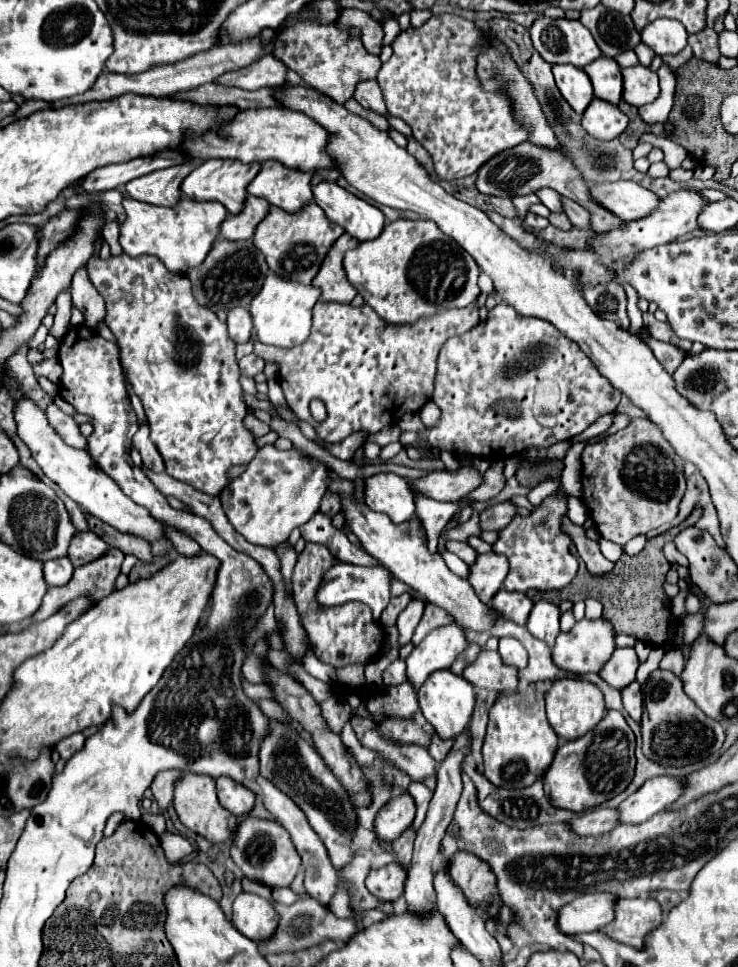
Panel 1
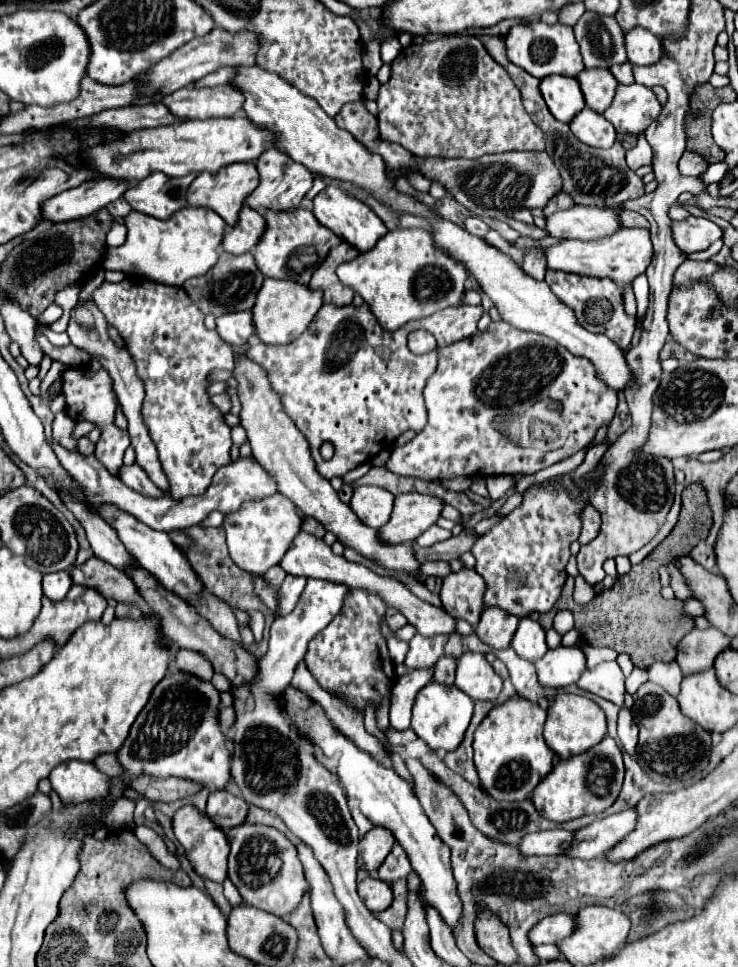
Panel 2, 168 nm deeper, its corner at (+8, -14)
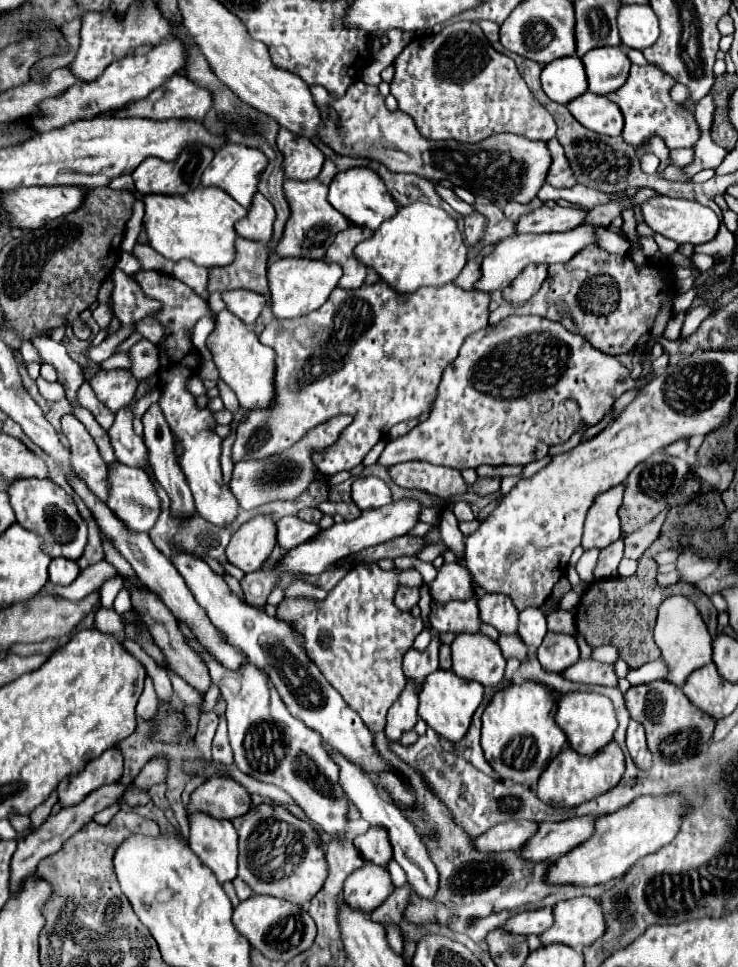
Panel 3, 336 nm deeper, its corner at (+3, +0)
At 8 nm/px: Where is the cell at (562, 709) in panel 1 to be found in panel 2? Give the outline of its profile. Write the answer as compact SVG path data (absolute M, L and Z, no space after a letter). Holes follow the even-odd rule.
M560 693L556 695L554 703L548 707L548 717L544 723L544 739L546 745L560 757L572 757L576 753L582 753L596 743L600 743L606 735L606 717L604 711L590 701L588 697L582 695L572 695L572 693Z

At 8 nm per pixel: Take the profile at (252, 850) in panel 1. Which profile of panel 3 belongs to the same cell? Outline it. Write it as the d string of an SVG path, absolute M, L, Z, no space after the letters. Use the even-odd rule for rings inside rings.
M257 805L231 821L239 833L239 877L257 895L307 903L327 879L327 859L319 831L291 815L283 805Z

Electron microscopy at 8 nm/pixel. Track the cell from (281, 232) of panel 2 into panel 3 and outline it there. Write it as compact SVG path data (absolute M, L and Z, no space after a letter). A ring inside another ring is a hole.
M287 179L285 185L285 197L291 205L291 217L285 225L283 239L279 241L275 249L275 257L309 257L309 259L323 259L327 247L333 243L335 235L349 227L349 221L331 207L327 201L327 185L323 185L319 179L311 181L295 181Z

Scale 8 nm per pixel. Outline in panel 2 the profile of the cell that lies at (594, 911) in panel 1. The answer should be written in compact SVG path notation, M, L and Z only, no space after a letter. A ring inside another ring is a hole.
M572 913L548 915L530 931L530 941L534 945L544 945L544 943L556 945L558 941L570 937L574 931L578 931L578 917L576 915L572 915Z

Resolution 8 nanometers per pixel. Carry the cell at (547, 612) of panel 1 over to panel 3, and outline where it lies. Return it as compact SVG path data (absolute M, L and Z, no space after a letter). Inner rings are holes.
M523 609L519 613L519 637L527 647L539 647L547 633L545 615L541 609Z

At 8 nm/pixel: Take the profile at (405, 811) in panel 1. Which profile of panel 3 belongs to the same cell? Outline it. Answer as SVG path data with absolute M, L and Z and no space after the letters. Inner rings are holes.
M369 829L367 833L359 835L355 839L355 847L365 861L371 861L379 867L387 867L387 863L393 859L391 843L387 841L387 833L381 829Z

